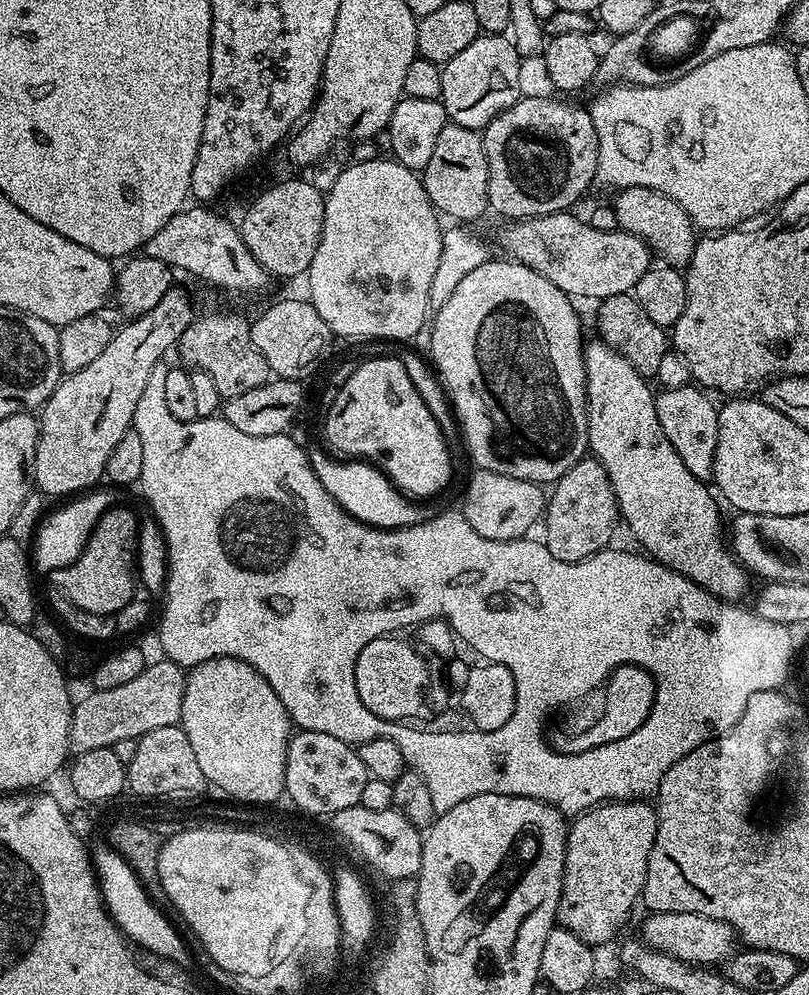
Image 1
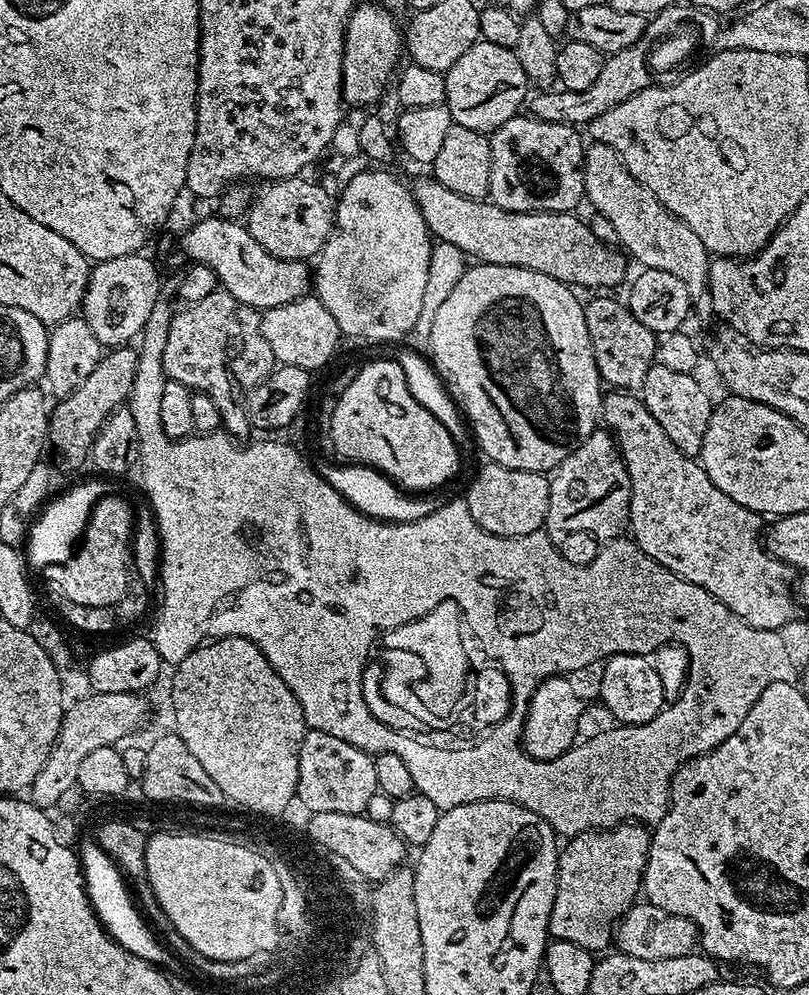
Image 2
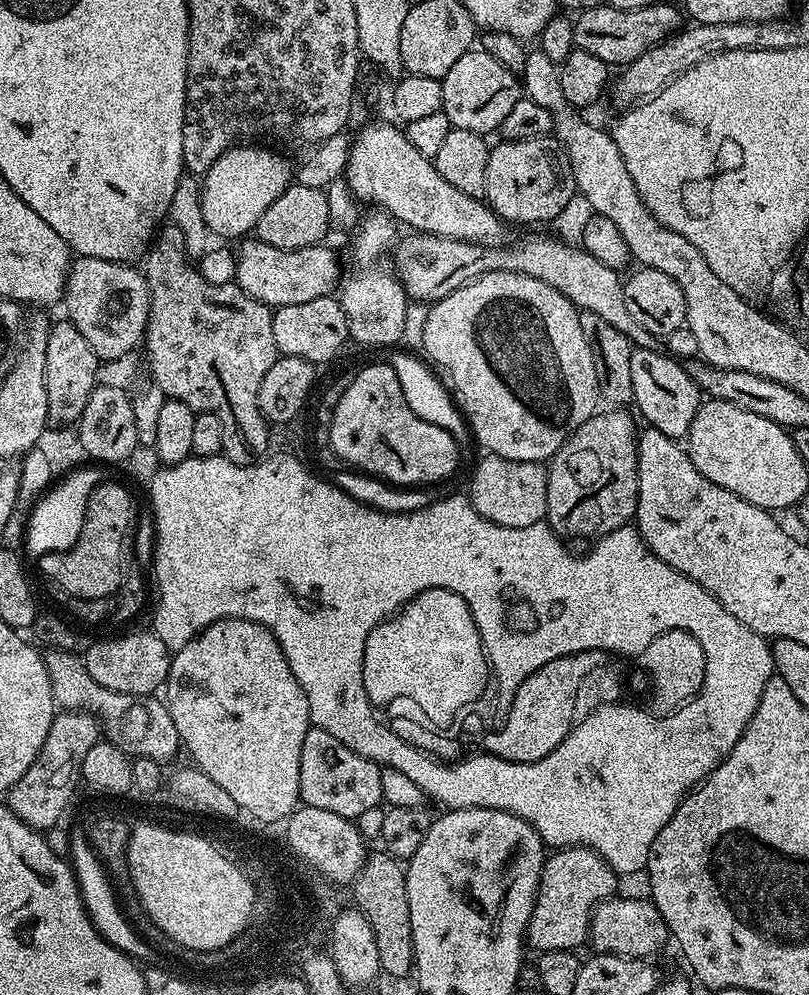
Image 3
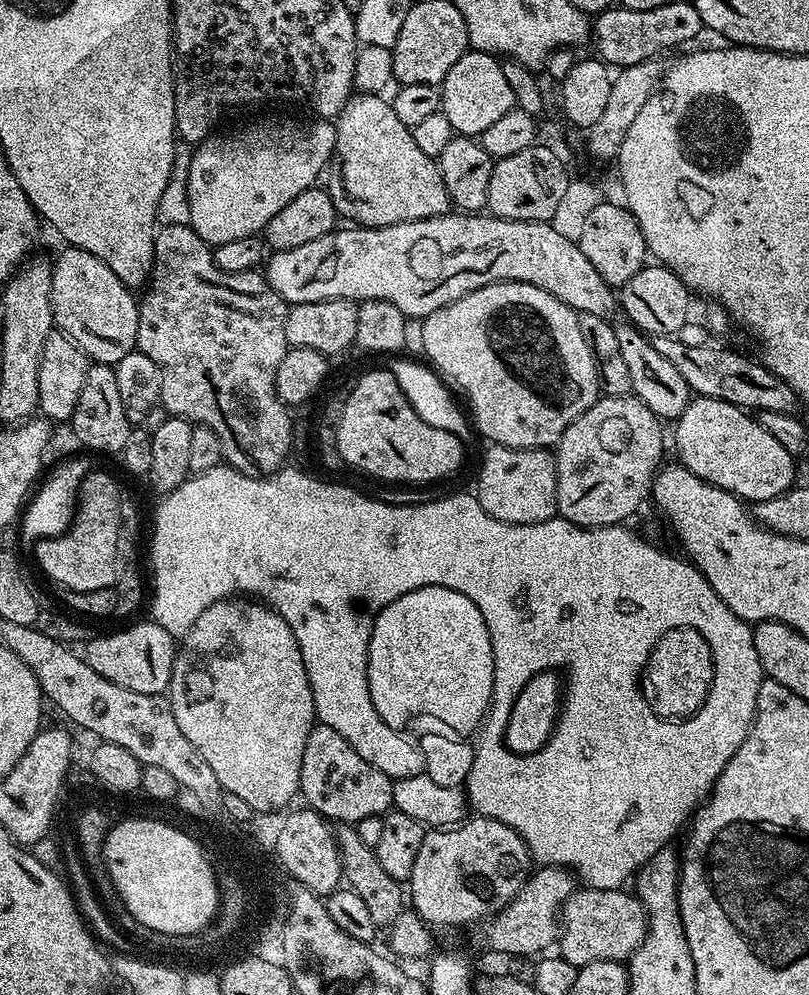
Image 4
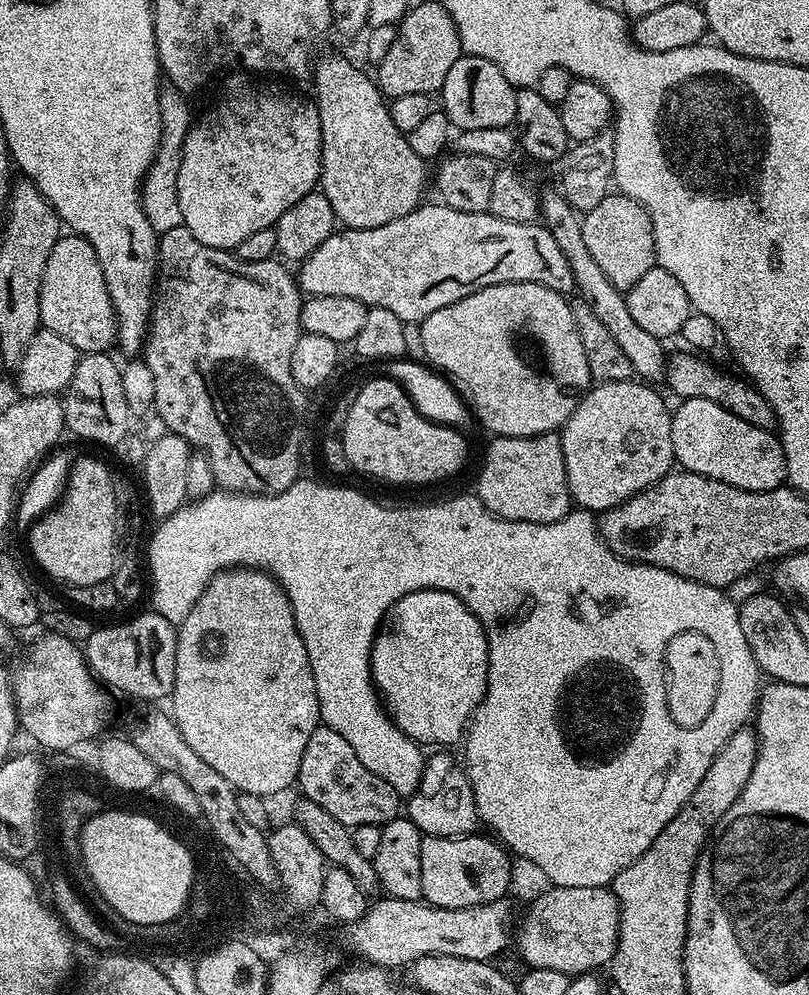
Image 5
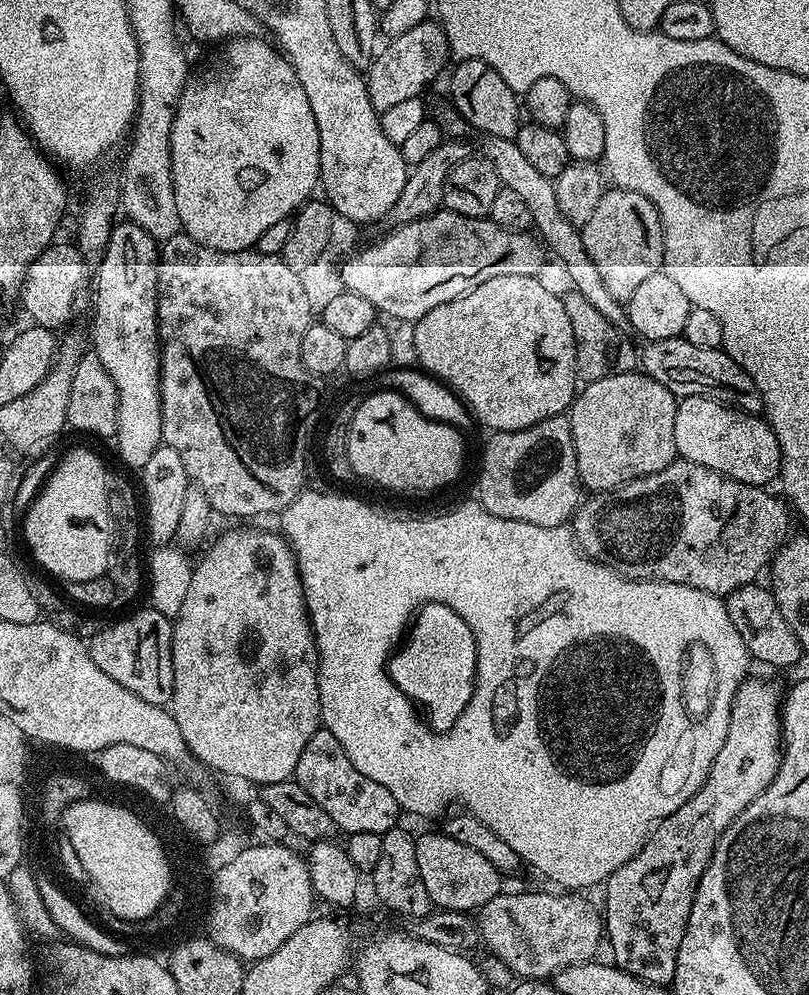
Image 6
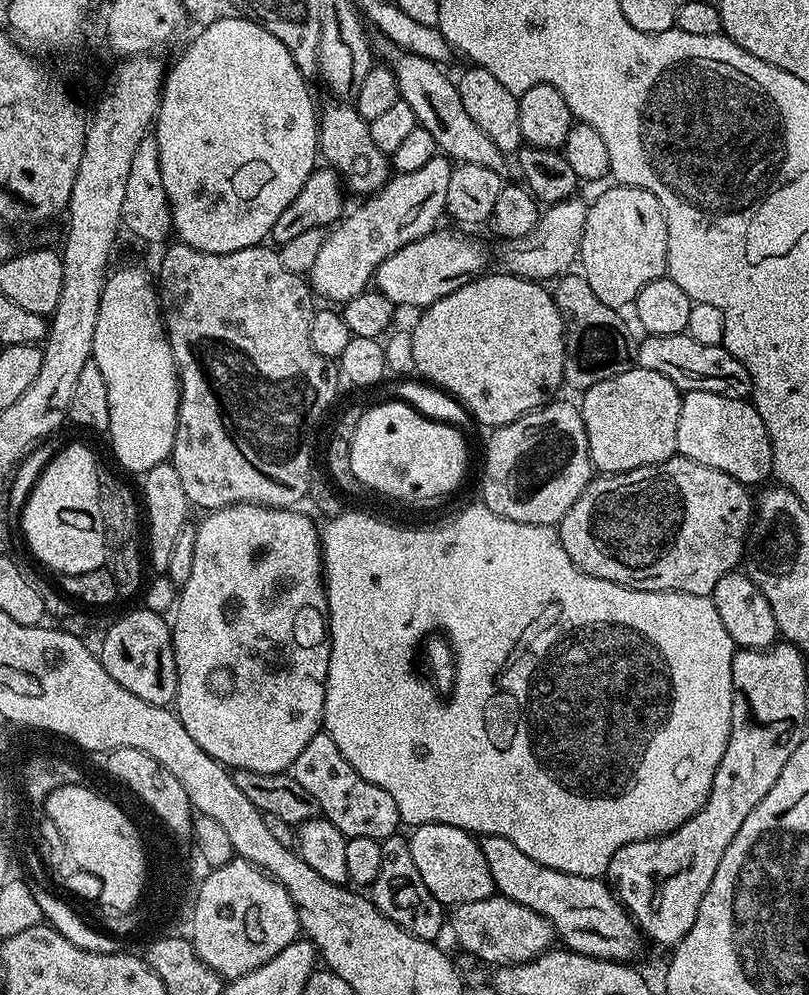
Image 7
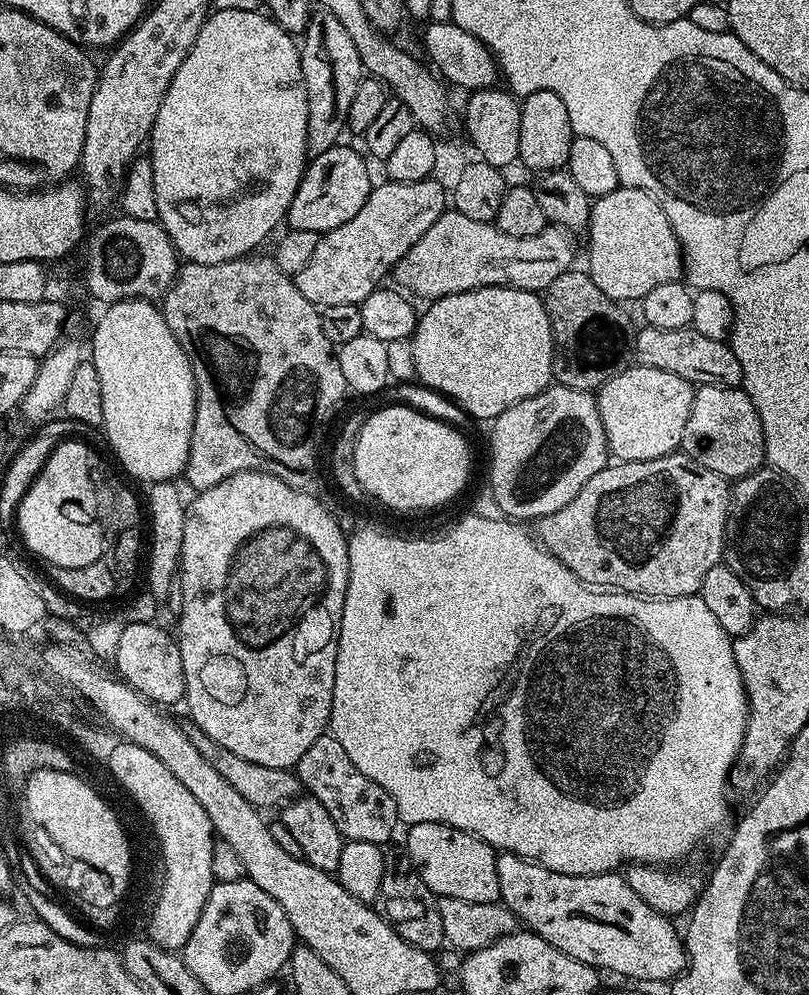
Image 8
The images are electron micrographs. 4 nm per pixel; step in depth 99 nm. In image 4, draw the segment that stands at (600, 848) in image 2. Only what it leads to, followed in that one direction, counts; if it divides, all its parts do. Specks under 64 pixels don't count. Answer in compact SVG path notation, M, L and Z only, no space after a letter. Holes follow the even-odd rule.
M540 866L529 875L511 902L483 925L484 940L496 952L505 952L508 958L536 958L547 953L557 943L561 927L560 912L577 891L578 884L567 868Z

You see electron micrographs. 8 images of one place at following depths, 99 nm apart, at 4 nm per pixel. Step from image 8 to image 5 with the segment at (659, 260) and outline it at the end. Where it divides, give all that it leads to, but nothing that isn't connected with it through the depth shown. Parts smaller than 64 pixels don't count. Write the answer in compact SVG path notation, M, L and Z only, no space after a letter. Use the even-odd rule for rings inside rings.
M610 194L594 206L594 210L583 213L580 225L586 250L598 262L602 274L614 282L614 286L627 290L642 278L650 269L657 267L656 247L654 246L654 226L650 214L637 200L623 194Z

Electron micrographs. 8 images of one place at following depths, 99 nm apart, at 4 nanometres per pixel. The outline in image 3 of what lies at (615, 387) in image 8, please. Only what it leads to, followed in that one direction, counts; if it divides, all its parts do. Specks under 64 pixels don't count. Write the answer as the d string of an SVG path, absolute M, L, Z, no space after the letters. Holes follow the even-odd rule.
M600 410L553 454L548 470L546 523L561 538L599 538L625 527L638 506L638 427L624 410Z

